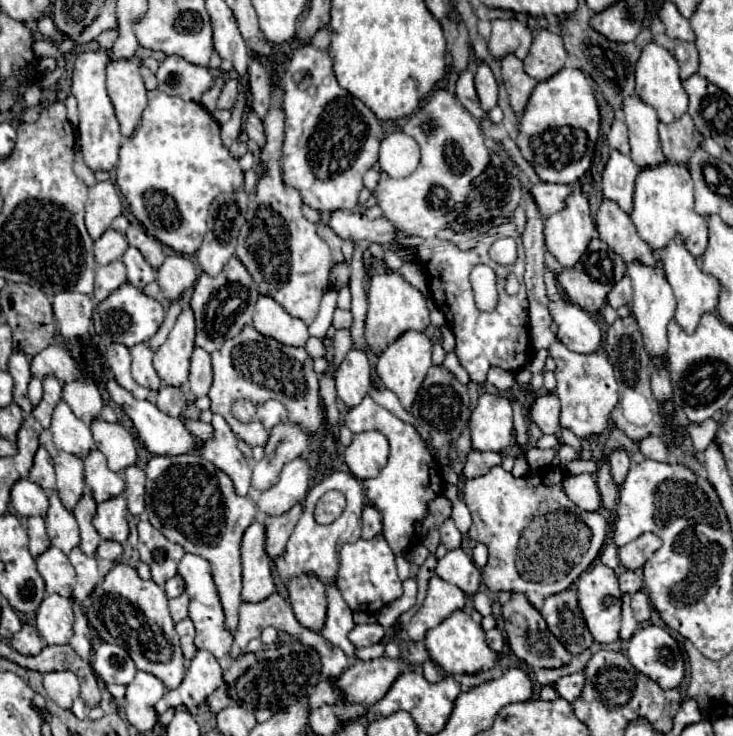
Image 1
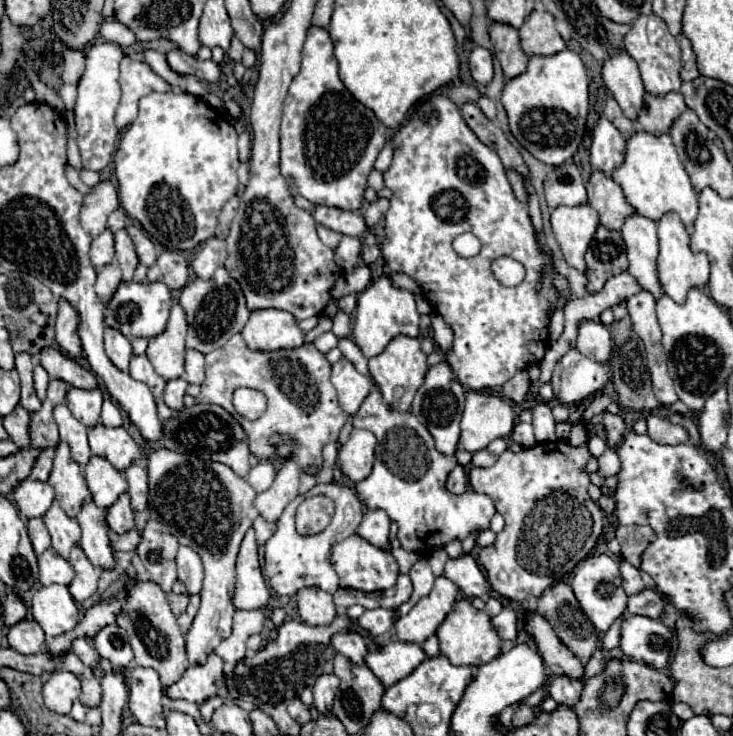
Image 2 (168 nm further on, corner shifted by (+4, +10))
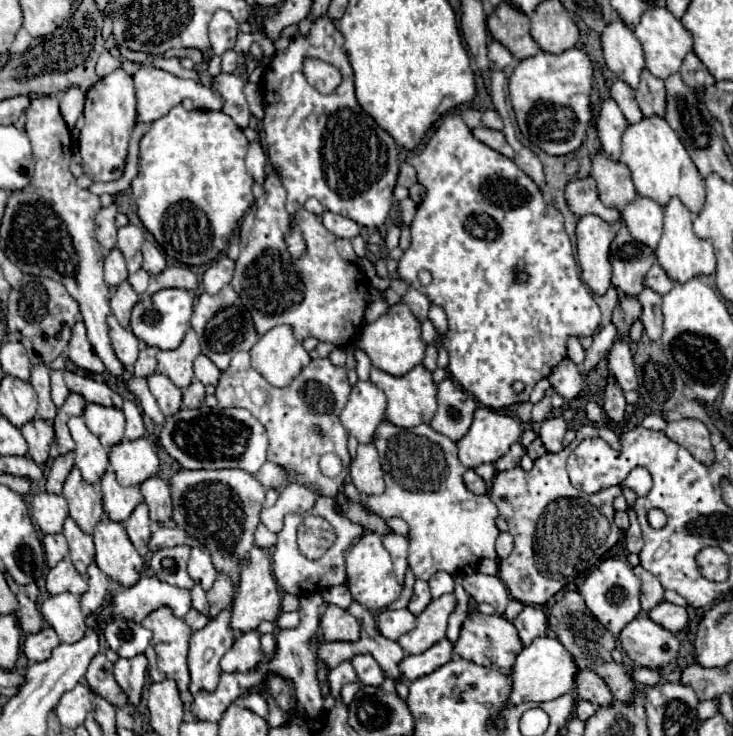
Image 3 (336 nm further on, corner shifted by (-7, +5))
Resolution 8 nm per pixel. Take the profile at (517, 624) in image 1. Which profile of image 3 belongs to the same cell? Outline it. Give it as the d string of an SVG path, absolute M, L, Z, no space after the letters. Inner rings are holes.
M578 669L578 673L576 673L576 693L578 693L580 699L586 699L586 701L596 703L596 705L612 703L610 689L590 669Z

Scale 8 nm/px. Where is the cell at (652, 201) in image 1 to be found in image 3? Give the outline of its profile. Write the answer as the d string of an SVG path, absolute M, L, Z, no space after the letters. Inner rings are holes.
M650 117L642 119L636 125L628 125L622 139L620 163L630 169L636 193L640 197L648 197L656 201L660 207L668 205L672 197L680 197L680 201L692 213L700 213L700 209L704 209L704 179L692 163L686 147L664 119Z

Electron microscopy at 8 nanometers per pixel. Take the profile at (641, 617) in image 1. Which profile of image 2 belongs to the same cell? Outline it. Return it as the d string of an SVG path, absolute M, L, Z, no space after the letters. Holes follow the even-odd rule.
M643 590L639 594L629 596L627 600L627 612L629 614L639 614L647 618L659 618L665 606L665 598L657 590Z

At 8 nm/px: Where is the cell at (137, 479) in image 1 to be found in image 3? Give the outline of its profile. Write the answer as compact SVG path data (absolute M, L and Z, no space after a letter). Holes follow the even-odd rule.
M150 477L140 485L144 501L150 509L150 519L158 523L166 523L172 515L172 501L170 501L170 487L160 477Z

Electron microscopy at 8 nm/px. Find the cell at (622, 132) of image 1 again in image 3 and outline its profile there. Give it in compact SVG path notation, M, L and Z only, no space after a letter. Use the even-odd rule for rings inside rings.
M614 81L612 89L610 89L610 95L612 95L612 99L618 103L620 111L624 113L624 117L626 117L626 121L628 121L630 125L634 125L636 121L642 121L642 113L640 113L640 107L638 107L638 103L636 103L636 93L634 93L634 89L630 89L630 87L628 87L626 83L622 83L622 81Z

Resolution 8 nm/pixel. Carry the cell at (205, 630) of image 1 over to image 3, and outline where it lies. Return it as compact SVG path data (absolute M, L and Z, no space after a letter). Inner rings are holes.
M192 547L190 553L190 561L188 561L188 575L194 579L194 583L198 583L204 591L208 591L214 581L216 581L216 569L210 561L210 555L200 549L200 547Z

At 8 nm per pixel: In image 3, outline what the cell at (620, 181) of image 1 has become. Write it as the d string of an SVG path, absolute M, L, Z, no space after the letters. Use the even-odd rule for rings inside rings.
M612 99L604 101L600 117L596 121L596 129L598 129L600 143L602 143L602 151L606 153L606 157L610 161L620 159L620 137L624 135L626 127L628 127L628 123L626 123L622 111L618 109L618 105Z

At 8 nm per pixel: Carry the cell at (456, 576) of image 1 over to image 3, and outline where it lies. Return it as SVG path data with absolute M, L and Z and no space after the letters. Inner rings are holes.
M484 573L464 575L464 589L476 603L490 603L500 615L504 613L510 601L508 589L498 575L484 575Z

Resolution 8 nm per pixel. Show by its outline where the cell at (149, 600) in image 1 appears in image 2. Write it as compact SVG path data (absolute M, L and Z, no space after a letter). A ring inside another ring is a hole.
M129 580L129 600L125 606L125 612L117 618L117 624L125 628L131 636L131 648L135 652L135 664L143 668L153 668L159 672L163 688L169 688L175 684L183 672L189 668L187 656L185 656L185 640L181 634L181 628L177 624L175 614L171 612L167 604L165 592L153 582L141 582L141 580Z

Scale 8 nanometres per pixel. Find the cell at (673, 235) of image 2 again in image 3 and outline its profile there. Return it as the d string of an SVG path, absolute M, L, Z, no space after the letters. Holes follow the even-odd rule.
M672 199L664 207L664 233L656 249L656 259L660 267L672 277L672 281L684 285L684 281L690 281L698 275L712 275L716 271L716 257L710 241L702 241L692 231L692 213L682 205L680 199Z

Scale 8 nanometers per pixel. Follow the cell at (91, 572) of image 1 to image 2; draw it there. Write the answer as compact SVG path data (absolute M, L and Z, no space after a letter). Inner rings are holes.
M79 546L73 548L69 562L75 568L75 580L71 582L69 592L71 592L73 600L83 602L97 592L97 580L99 580L101 570L93 568L93 564L89 564L89 560L85 560L85 554L81 552Z

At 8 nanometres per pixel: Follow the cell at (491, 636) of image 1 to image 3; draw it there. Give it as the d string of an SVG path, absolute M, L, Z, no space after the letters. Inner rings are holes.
M524 605L520 615L512 623L518 629L520 641L524 645L530 645L536 637L546 635L546 629L548 629L548 619L546 619L544 609L542 607L532 607L532 605Z

